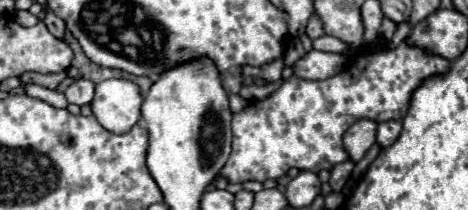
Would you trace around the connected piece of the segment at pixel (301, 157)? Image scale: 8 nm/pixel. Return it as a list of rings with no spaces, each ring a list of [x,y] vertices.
[[[400,43],[400,47],[392,51],[378,49],[376,53],[358,53],[342,73],[324,81],[306,81],[292,75],[272,95],[250,103],[242,113],[234,115],[232,153],[220,173],[226,175],[230,183],[264,183],[268,177],[278,179],[286,175],[292,167],[312,173],[322,169],[330,171],[334,165],[350,159],[342,137],[354,121],[362,117],[376,123],[390,119],[402,121],[408,113],[412,91],[416,91],[424,79],[446,75],[448,71],[450,61]]]

